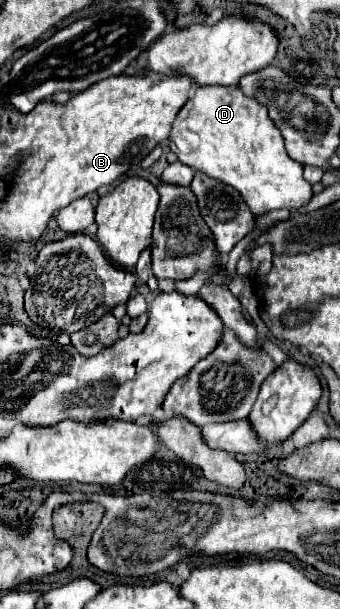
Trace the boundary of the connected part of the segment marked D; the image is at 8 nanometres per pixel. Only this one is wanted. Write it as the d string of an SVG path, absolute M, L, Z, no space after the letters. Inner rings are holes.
M198 86L196 92L186 100L184 108L180 108L172 132L168 138L170 150L176 154L176 158L194 168L196 172L202 172L210 178L216 178L232 188L236 188L246 204L250 206L254 216L262 216L270 210L278 208L288 208L288 210L298 210L300 206L308 204L312 198L312 186L302 178L302 164L292 160L286 154L284 140L280 130L272 124L268 110L258 104L256 98L248 98L242 94L238 86L228 88L228 86Z

